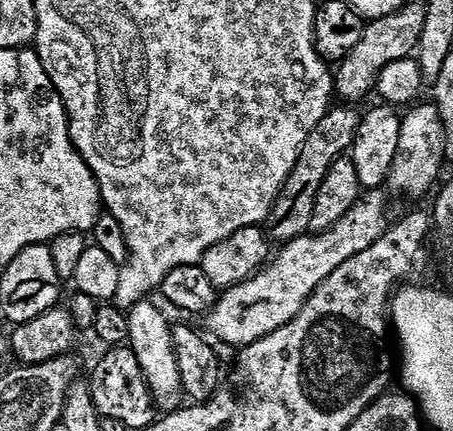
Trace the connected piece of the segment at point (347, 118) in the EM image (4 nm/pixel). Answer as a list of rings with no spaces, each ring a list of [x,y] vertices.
[[[336,105],[328,110],[326,117],[322,117],[320,124],[306,137],[306,145],[302,145],[298,161],[286,181],[286,185],[280,190],[280,195],[272,205],[272,212],[266,220],[266,234],[269,240],[283,245],[310,232],[310,217],[314,217],[314,201],[318,201],[318,189],[322,189],[322,181],[326,181],[326,173],[330,173],[330,165],[334,161],[345,158],[351,152],[352,142],[356,136],[356,130],[360,124],[361,112],[352,105]]]

